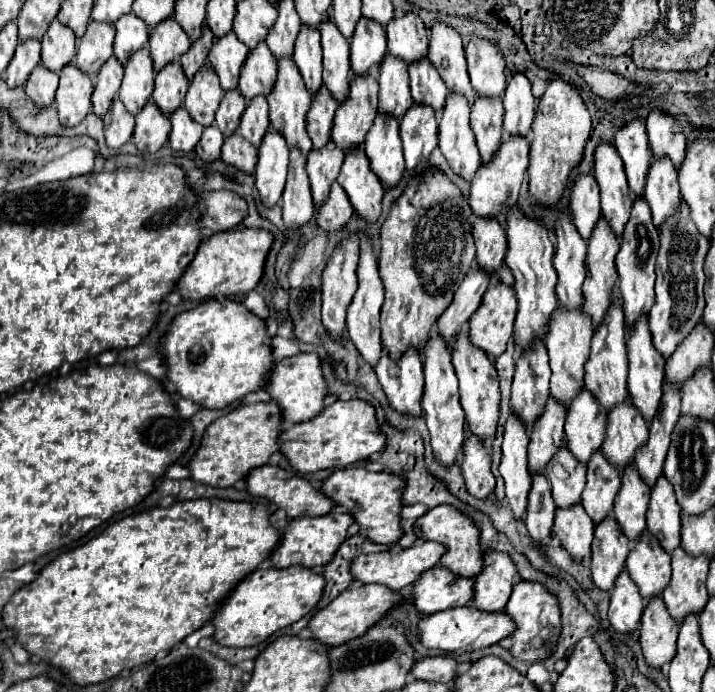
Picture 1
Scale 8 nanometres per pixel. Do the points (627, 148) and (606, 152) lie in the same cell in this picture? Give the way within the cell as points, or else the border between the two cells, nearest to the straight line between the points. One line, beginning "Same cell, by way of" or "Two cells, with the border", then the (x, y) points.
Two cells, with the border (613, 141), (616, 145), (617, 153), (620, 154), (621, 161), (624, 163), (629, 191), (633, 199)

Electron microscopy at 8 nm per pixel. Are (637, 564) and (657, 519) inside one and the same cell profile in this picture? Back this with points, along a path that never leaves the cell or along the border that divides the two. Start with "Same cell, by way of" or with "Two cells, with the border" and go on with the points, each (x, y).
Two cells, with the border (647, 531), (650, 534), (653, 534), (653, 537), (656, 537), (657, 541), (660, 541), (662, 548), (669, 555), (671, 555)

